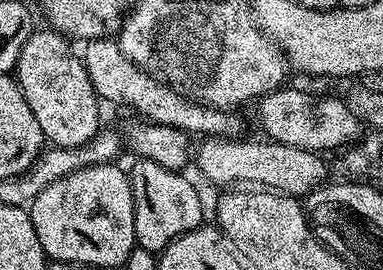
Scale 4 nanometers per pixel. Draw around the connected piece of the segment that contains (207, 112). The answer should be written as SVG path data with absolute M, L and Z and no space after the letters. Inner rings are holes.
M117 38L91 39L81 48L80 58L84 69L88 69L88 81L103 104L115 103L118 107L131 107L143 120L175 127L194 137L217 137L236 139L243 134L242 119L234 109L206 107L194 99L181 95L173 85L163 83L154 75L140 69L120 49Z

